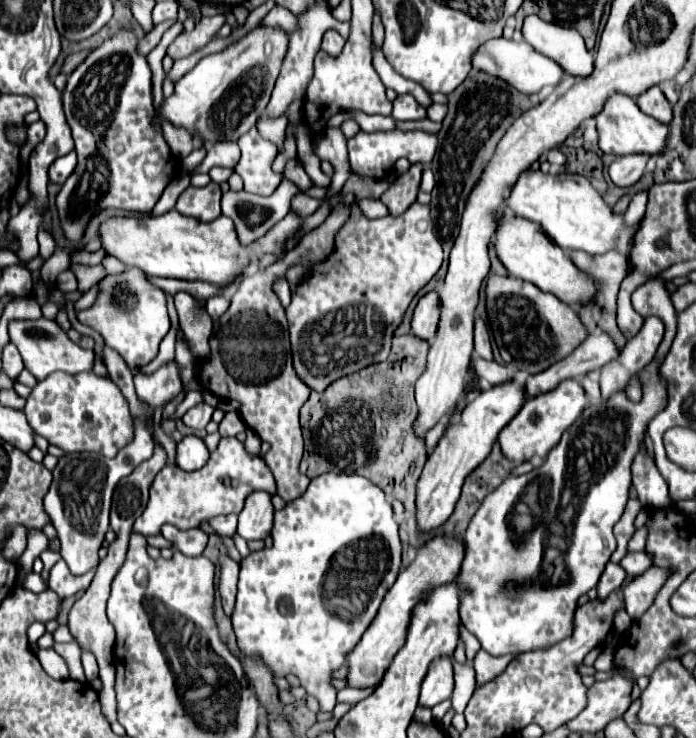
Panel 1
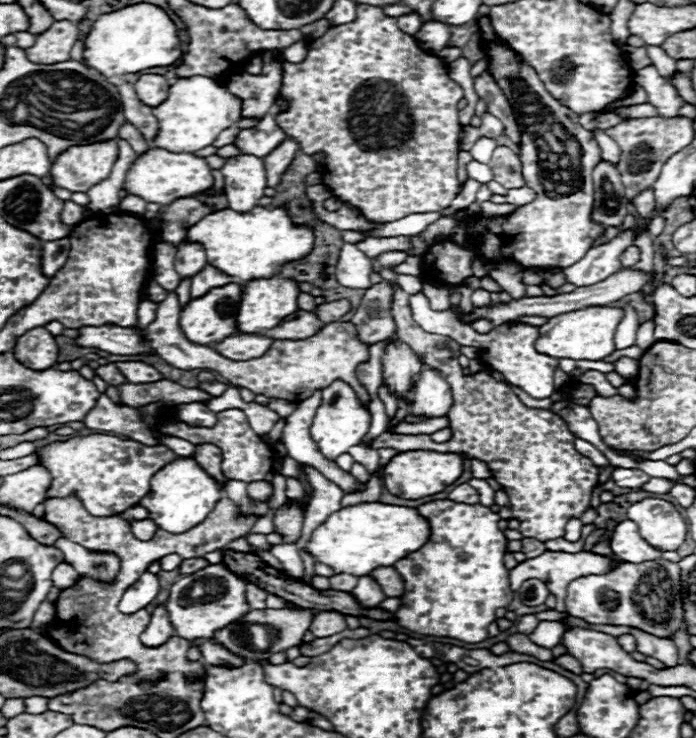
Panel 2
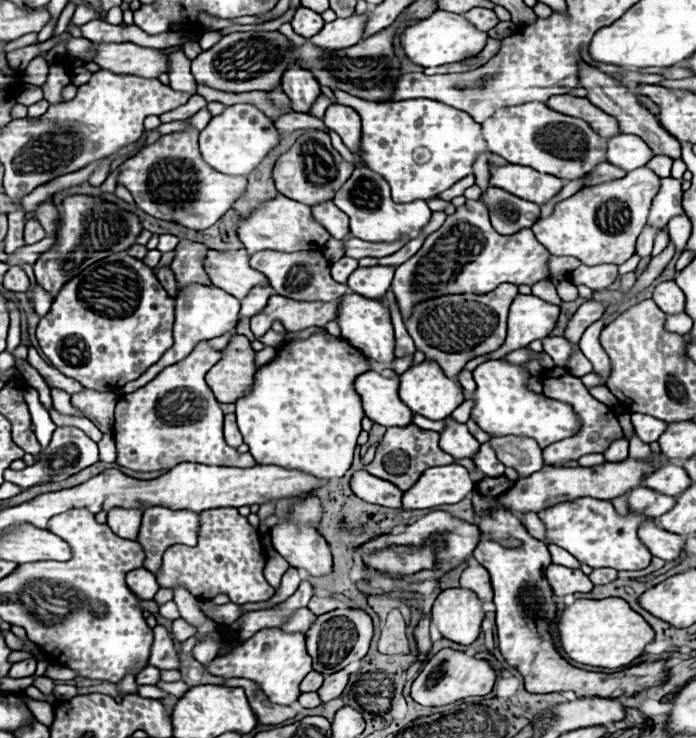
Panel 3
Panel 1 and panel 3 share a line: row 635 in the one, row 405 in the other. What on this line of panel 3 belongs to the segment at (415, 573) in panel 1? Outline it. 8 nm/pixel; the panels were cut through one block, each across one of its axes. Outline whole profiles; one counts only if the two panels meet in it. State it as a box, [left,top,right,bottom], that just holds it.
[354,370,414,428]

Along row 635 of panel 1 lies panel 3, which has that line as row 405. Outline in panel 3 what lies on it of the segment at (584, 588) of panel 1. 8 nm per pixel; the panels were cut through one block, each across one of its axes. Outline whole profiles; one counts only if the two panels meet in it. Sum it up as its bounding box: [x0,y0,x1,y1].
[470,360,580,448]

